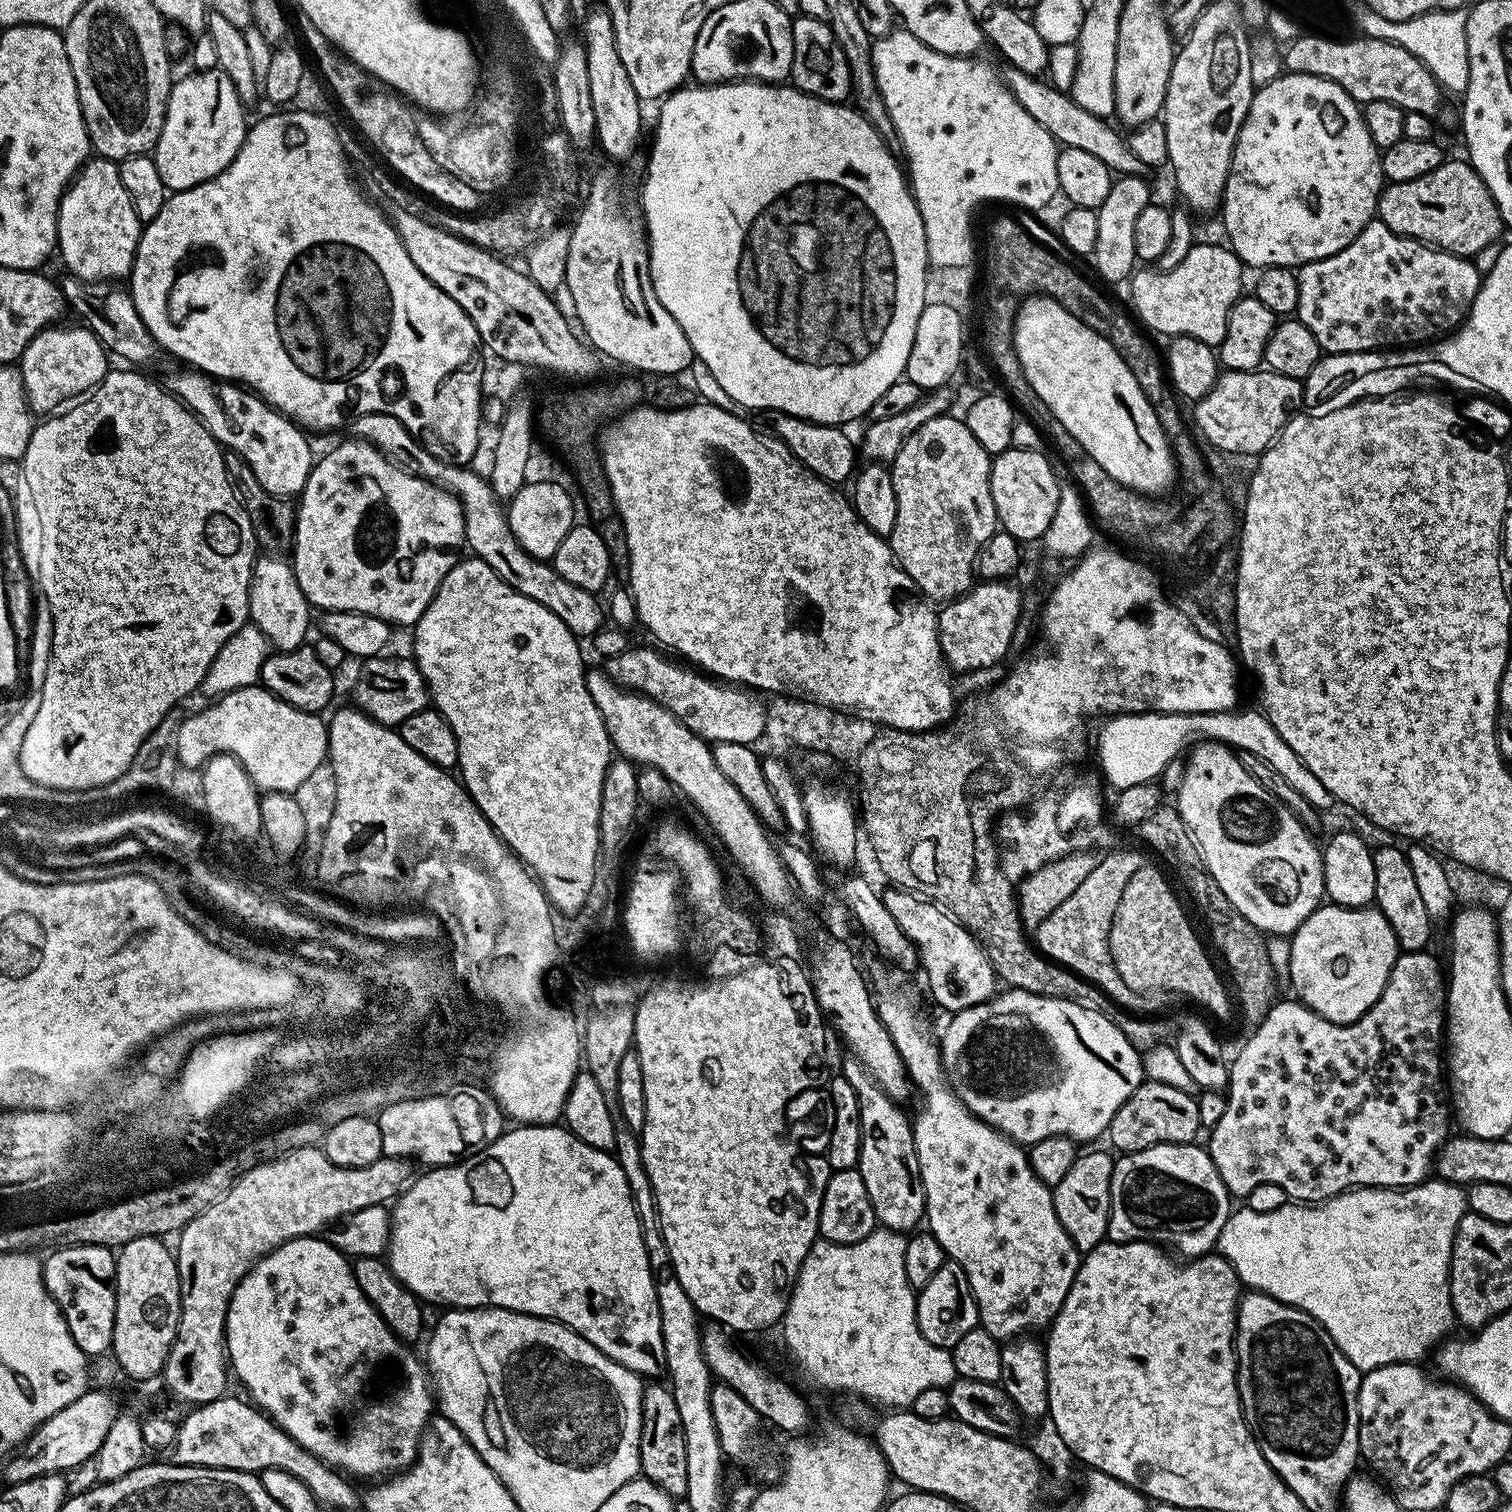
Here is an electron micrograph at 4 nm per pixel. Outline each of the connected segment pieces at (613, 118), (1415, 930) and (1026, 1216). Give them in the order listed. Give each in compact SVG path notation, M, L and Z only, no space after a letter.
M607 10L592 12L584 24L582 43L586 52L586 65L590 76L590 99L594 102L596 144L612 160L624 160L640 140L640 95L626 75L626 66L618 58L618 42L614 34L612 16Z
M1376 848L1374 858L1374 886L1376 887L1375 907L1390 922L1390 930L1394 930L1397 945L1405 952L1419 952L1427 949L1428 939L1432 936L1433 917L1426 910L1426 902L1422 902L1422 890L1418 890L1418 882L1414 882L1412 860L1400 848Z
M884 988L880 996L878 992L875 1005L918 1096L920 1092L920 1109L912 1120L912 1141L924 1187L927 1231L938 1238L945 1257L962 1266L976 1299L980 1324L994 1339L1007 1342L1036 1330L1032 1328L1047 1329L1060 1312L1082 1259L1058 1222L1052 1188L1036 1177L1021 1145L982 1122L952 1093L944 1077L937 1033L932 1033L927 1018L920 1016L915 994L908 988Z

